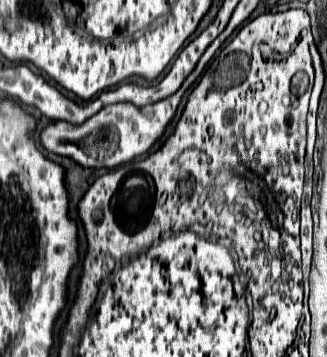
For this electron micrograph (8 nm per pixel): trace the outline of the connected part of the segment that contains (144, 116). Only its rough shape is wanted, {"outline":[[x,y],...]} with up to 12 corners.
{"outline":[[186,89],[138,109],[106,105],[82,125],[48,123],[48,153],[90,169],[148,153],[172,123]]}

